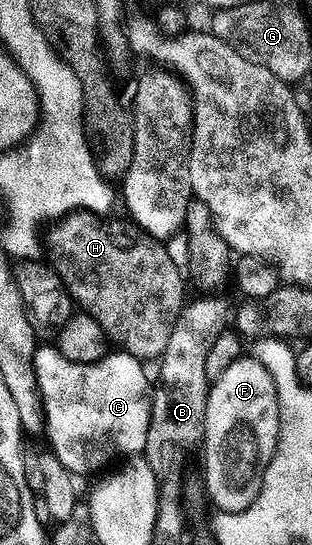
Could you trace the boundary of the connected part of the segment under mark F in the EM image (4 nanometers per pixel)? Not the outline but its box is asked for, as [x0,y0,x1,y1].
[203,357,279,513]

